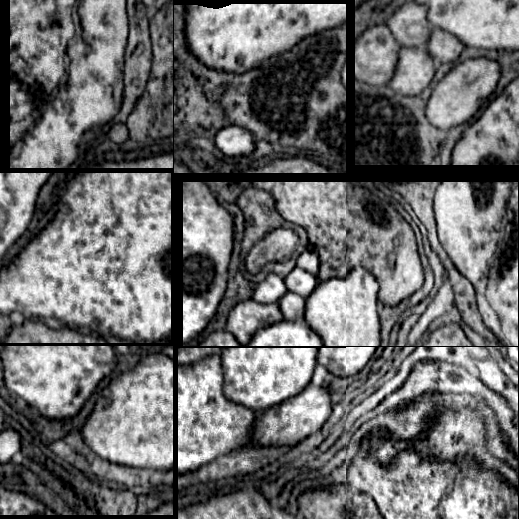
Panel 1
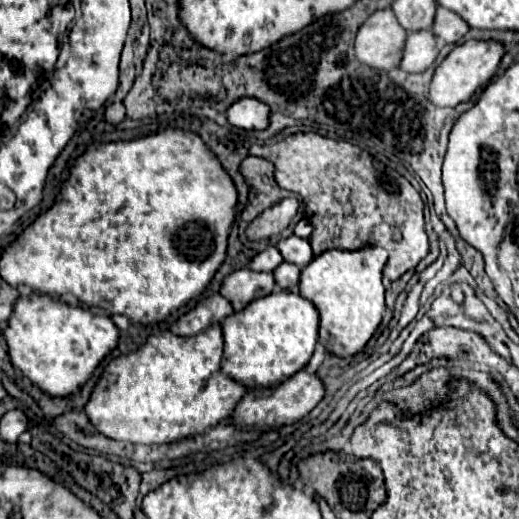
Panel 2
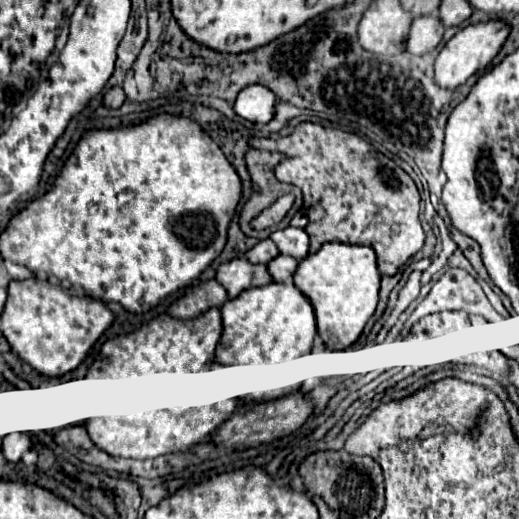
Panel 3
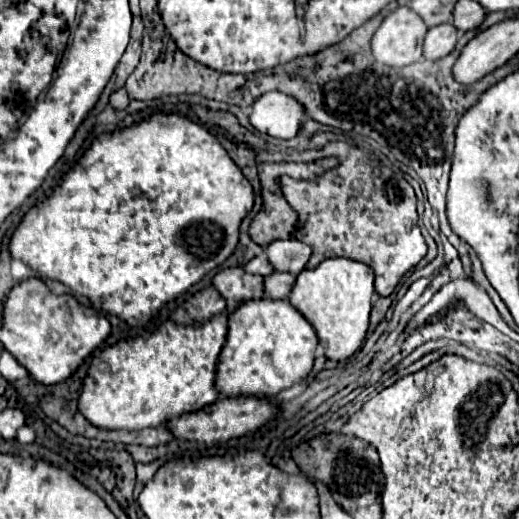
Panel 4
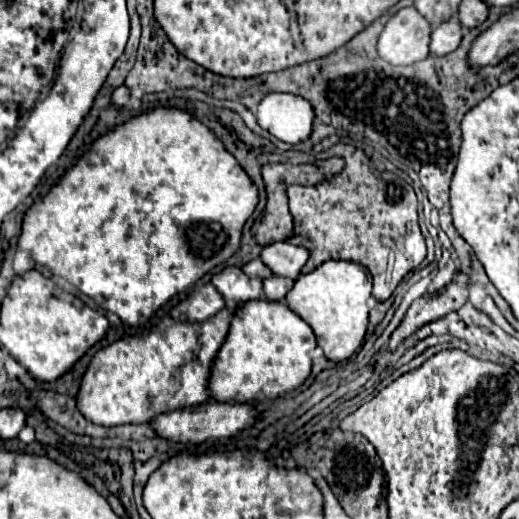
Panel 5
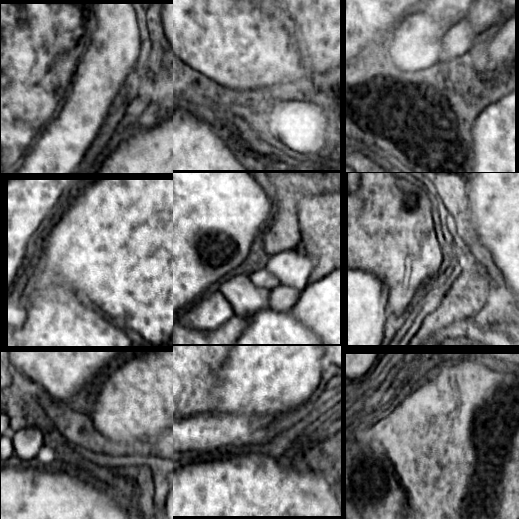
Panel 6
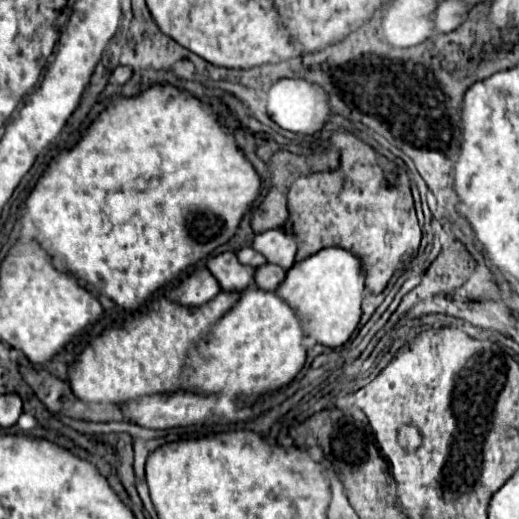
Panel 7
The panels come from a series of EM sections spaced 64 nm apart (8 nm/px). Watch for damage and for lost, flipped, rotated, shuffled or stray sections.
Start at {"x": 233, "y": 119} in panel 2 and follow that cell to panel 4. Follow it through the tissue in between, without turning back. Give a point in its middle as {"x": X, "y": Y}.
{"x": 276, "y": 114}

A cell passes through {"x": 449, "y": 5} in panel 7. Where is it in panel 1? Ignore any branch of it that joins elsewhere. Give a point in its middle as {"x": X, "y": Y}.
{"x": 415, "y": 71}

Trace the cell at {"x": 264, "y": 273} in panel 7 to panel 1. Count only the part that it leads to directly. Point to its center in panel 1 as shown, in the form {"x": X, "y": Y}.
{"x": 294, "y": 308}

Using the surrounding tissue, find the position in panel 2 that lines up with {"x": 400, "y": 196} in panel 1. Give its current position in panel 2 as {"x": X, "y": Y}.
{"x": 408, "y": 163}

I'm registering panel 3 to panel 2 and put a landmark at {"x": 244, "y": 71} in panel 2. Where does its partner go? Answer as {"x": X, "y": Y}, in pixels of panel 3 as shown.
{"x": 242, "y": 61}

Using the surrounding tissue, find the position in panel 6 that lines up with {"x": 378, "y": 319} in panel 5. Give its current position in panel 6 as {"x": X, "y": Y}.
{"x": 396, "y": 326}

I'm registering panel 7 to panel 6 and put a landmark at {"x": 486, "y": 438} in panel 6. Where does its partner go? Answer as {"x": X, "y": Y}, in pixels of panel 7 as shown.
{"x": 467, "y": 407}

